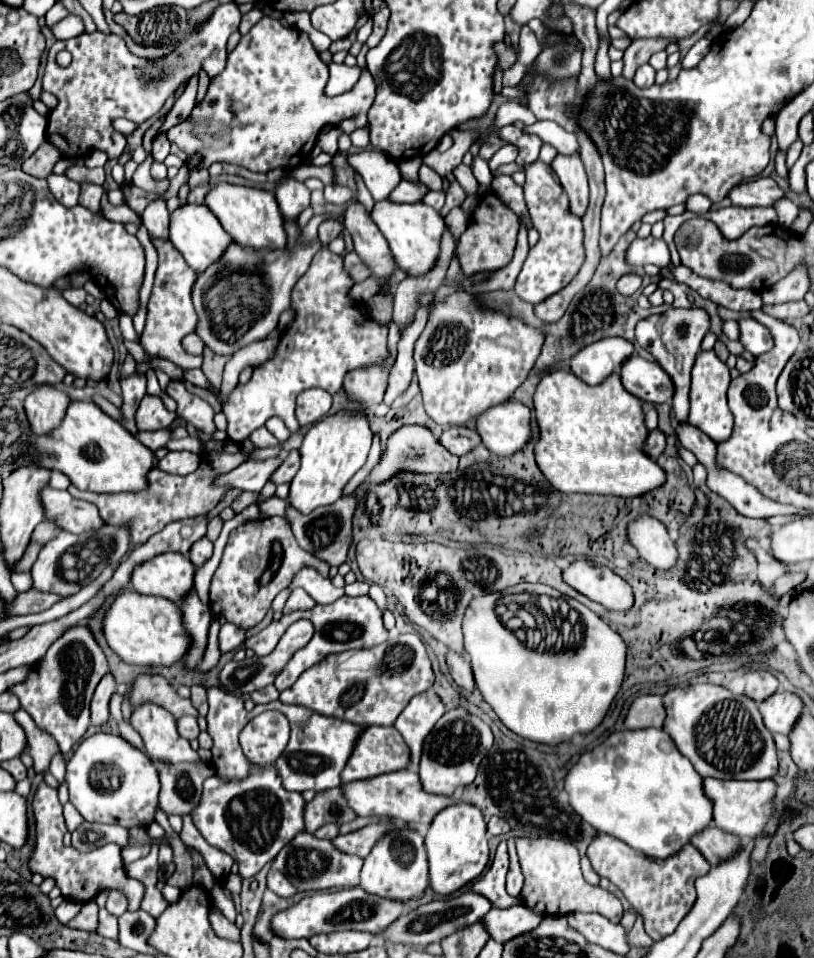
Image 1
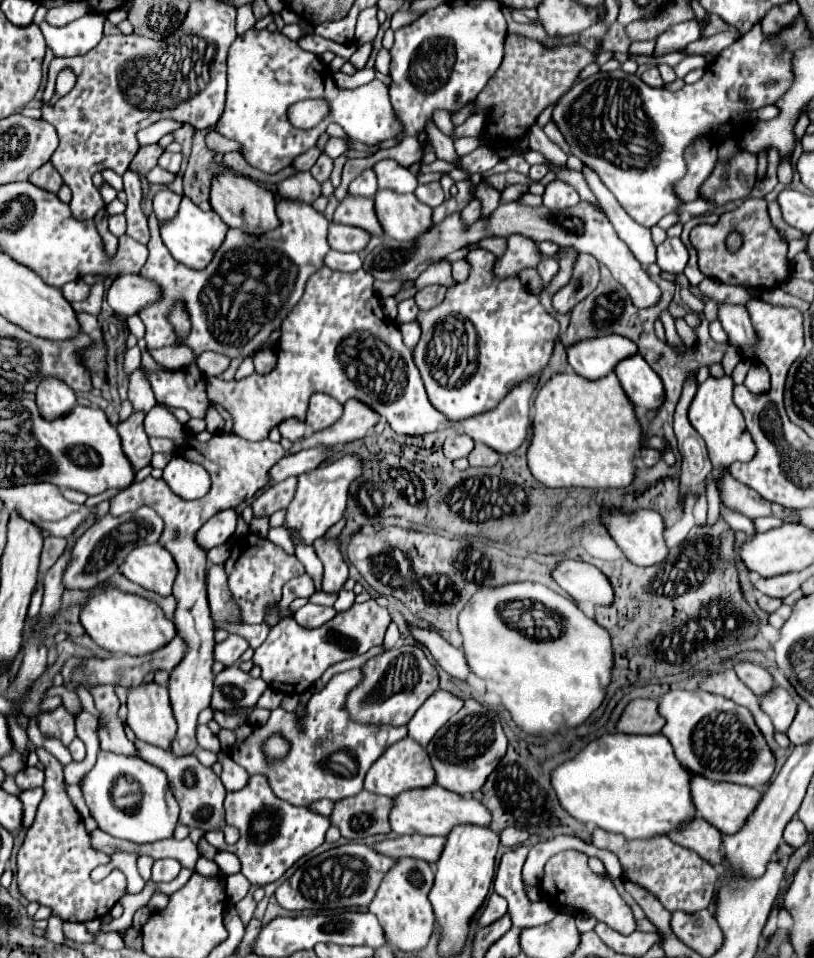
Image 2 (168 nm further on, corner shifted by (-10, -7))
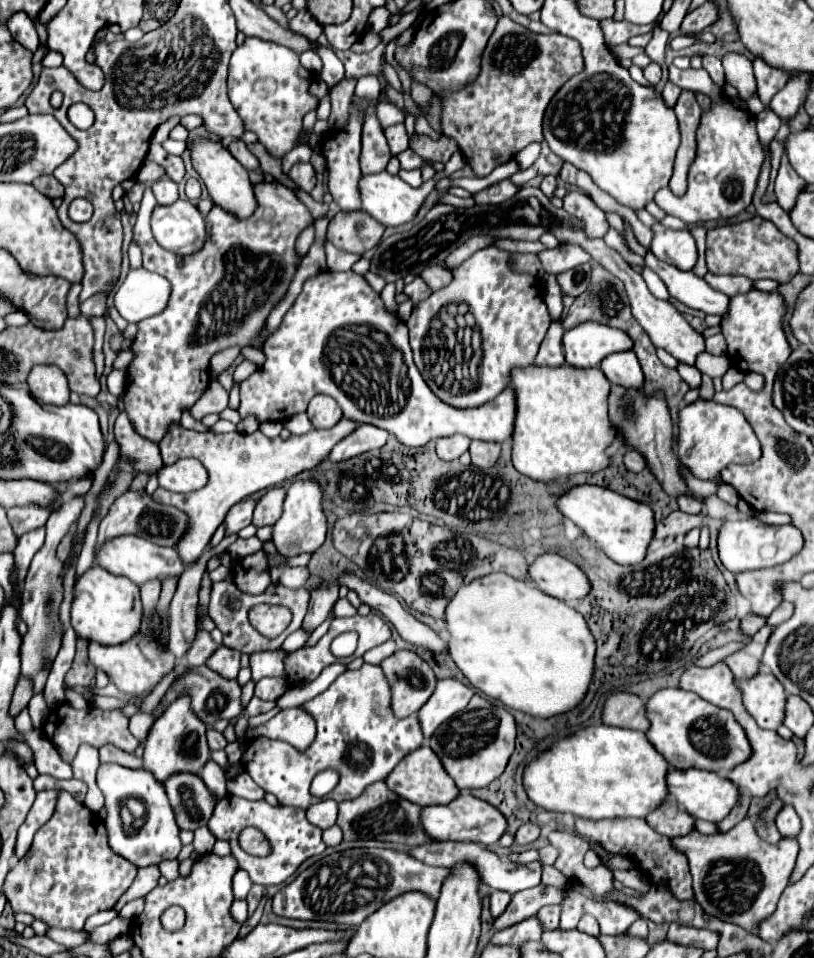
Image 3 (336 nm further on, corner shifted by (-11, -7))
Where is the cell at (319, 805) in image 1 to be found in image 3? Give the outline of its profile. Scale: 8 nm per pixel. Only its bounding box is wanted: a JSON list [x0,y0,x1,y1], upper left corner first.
[336,782,426,848]

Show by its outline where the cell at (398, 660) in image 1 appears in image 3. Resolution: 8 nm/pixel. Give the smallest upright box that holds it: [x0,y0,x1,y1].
[380,650,436,718]

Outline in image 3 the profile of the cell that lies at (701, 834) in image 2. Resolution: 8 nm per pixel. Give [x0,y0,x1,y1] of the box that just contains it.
[646,796,696,838]

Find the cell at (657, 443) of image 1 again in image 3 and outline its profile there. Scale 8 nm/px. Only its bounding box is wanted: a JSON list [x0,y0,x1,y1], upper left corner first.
[624,450,646,472]

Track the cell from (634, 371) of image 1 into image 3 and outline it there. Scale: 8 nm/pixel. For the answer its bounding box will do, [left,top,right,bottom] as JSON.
[600,350,644,392]

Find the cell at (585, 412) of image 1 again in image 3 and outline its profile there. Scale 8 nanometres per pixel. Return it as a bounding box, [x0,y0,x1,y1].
[510,368,616,482]

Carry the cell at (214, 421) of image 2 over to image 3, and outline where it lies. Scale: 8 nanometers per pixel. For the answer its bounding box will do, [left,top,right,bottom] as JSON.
[190,380,228,420]

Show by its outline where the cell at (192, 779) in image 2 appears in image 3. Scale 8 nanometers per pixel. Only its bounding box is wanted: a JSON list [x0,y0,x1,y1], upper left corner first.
[164,772,216,830]

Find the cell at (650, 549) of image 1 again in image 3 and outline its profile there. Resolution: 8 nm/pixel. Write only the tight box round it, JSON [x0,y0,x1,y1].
[558,484,656,566]

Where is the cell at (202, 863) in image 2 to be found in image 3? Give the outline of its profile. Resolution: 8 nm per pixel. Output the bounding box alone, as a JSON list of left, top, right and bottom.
[98,764,182,868]

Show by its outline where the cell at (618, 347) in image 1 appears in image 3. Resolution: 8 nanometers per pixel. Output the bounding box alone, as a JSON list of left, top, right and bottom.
[562,322,632,370]

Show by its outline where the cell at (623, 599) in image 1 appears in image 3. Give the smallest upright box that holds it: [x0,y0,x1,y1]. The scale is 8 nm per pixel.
[530,554,592,602]

